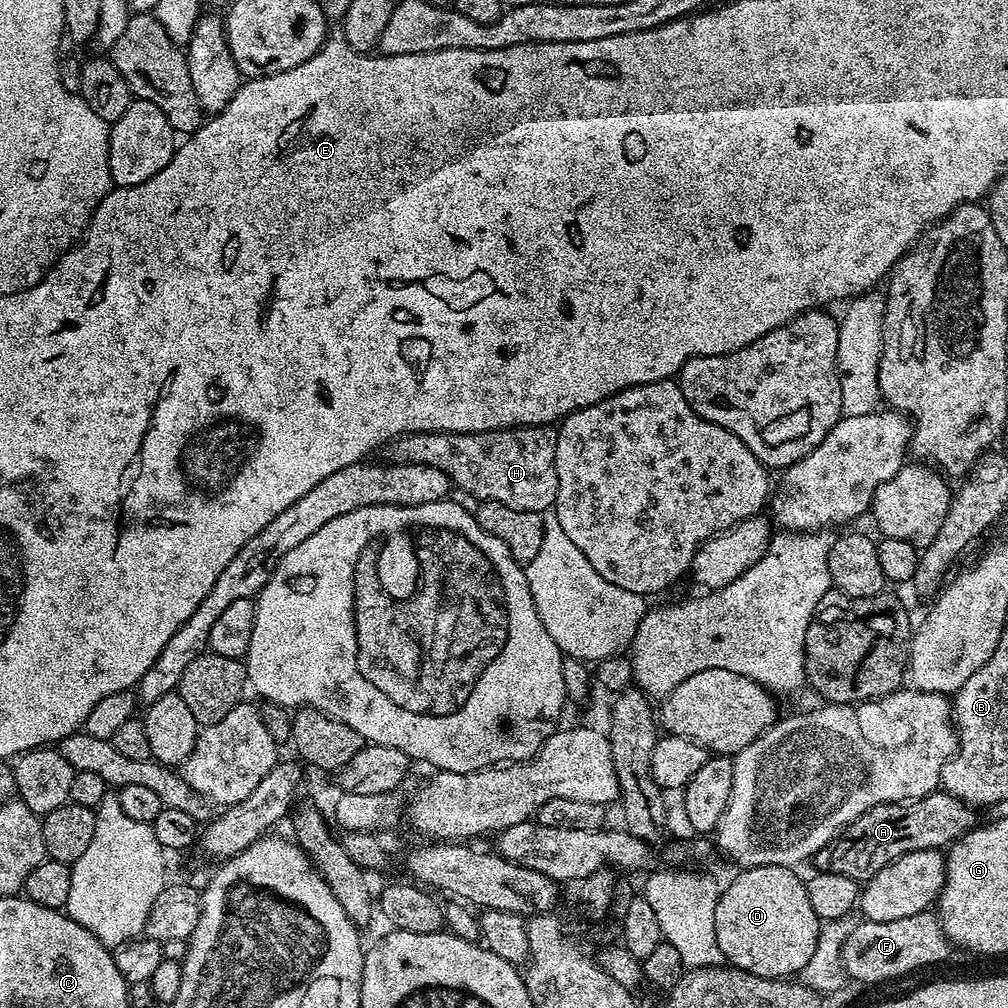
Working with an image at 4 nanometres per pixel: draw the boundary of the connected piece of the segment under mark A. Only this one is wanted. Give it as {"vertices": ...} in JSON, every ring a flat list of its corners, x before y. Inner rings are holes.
{"vertices":[[943,790,931,792,921,800,909,800,902,804,879,804,866,810,837,835,830,847,819,853,818,860,834,874,846,874,846,878,858,881,870,879,882,866,910,854,914,850,947,849,960,837,977,827,977,809,971,804,954,798]]}

